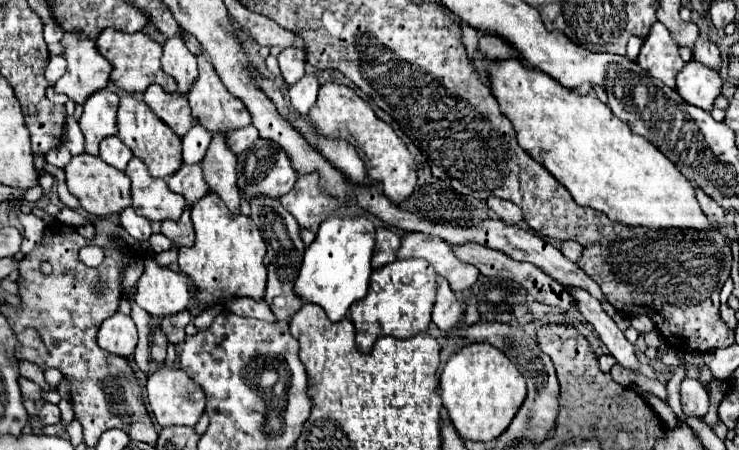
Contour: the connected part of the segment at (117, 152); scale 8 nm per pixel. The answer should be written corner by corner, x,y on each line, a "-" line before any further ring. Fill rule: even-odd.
108,137
108,139
104,139
104,141
100,143
100,149
102,149
102,159
104,159
108,165
120,169
120,171
124,171
126,165
128,165
128,161
134,157
132,151
130,151
118,137

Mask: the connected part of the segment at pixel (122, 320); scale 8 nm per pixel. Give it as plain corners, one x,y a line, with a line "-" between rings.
116,311
112,317
108,317
98,333
98,345
106,349
108,353
120,355
120,357
130,357
136,349
138,335
136,335
136,325
130,319
130,315
124,315

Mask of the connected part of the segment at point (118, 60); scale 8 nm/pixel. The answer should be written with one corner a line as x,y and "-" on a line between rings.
104,29
104,33
96,39
98,51
110,61
112,73
110,81
124,89
124,91
146,91
152,83
158,81
158,85
164,87
164,91
174,93
178,91
178,85
174,85
174,77
166,75
160,57
162,57
162,45
158,45
148,33
138,31
138,33
122,33
118,29

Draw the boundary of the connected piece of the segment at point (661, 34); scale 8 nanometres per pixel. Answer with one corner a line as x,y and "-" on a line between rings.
656,21
644,39
644,45
638,55
638,65
646,69
652,77
660,79
664,85
674,87
676,75
682,71
686,61
678,53
678,43
670,37
670,31

